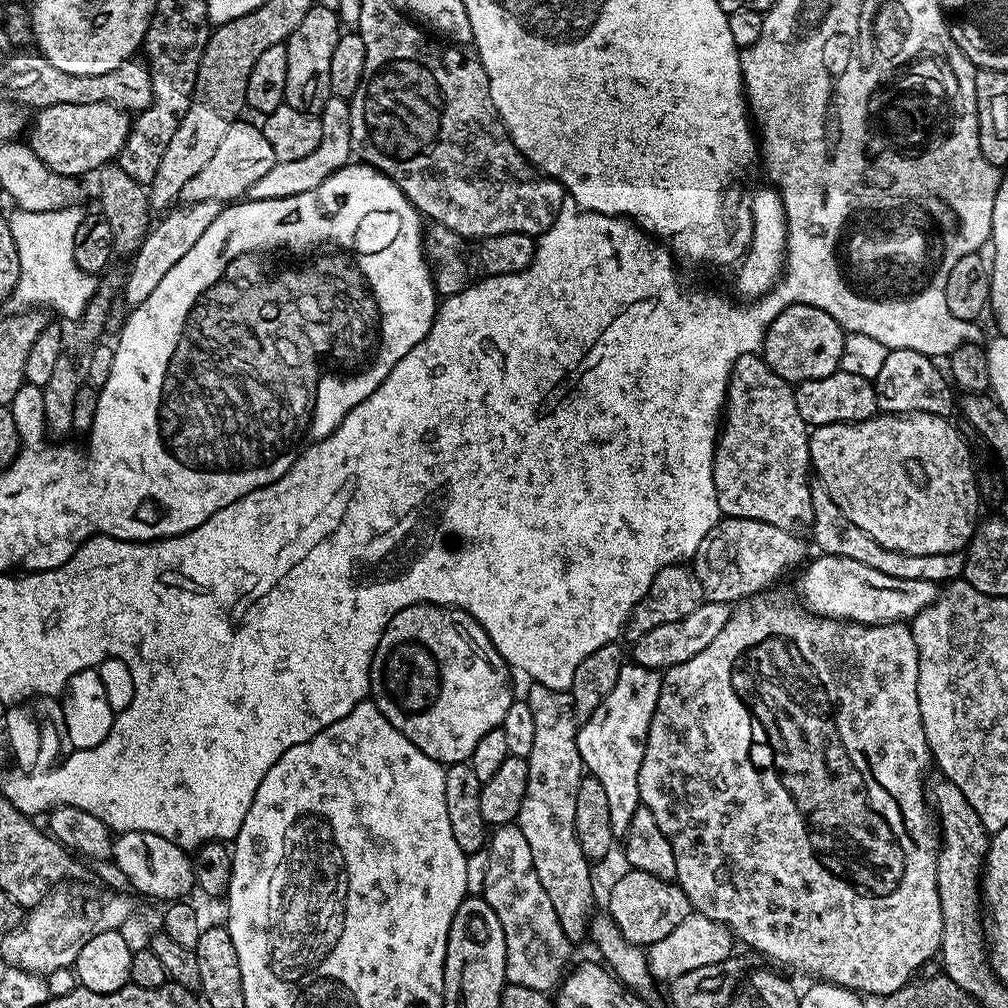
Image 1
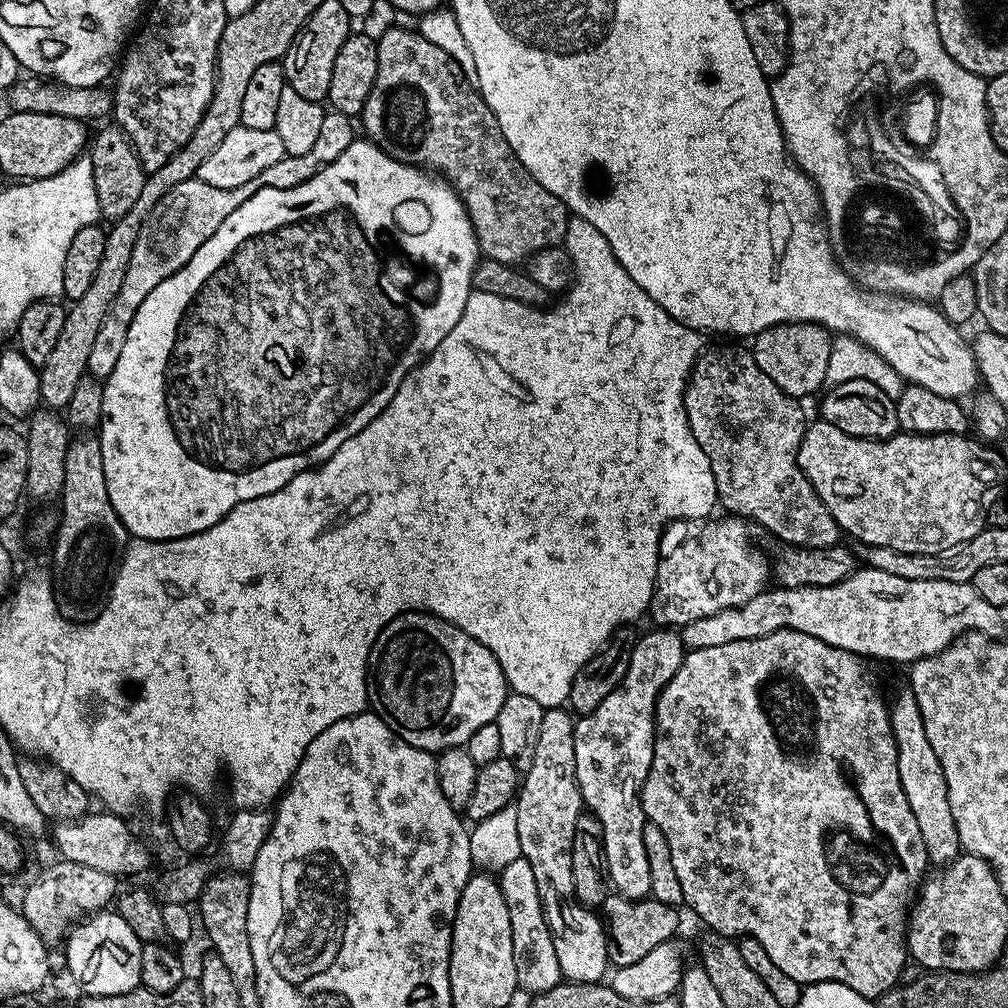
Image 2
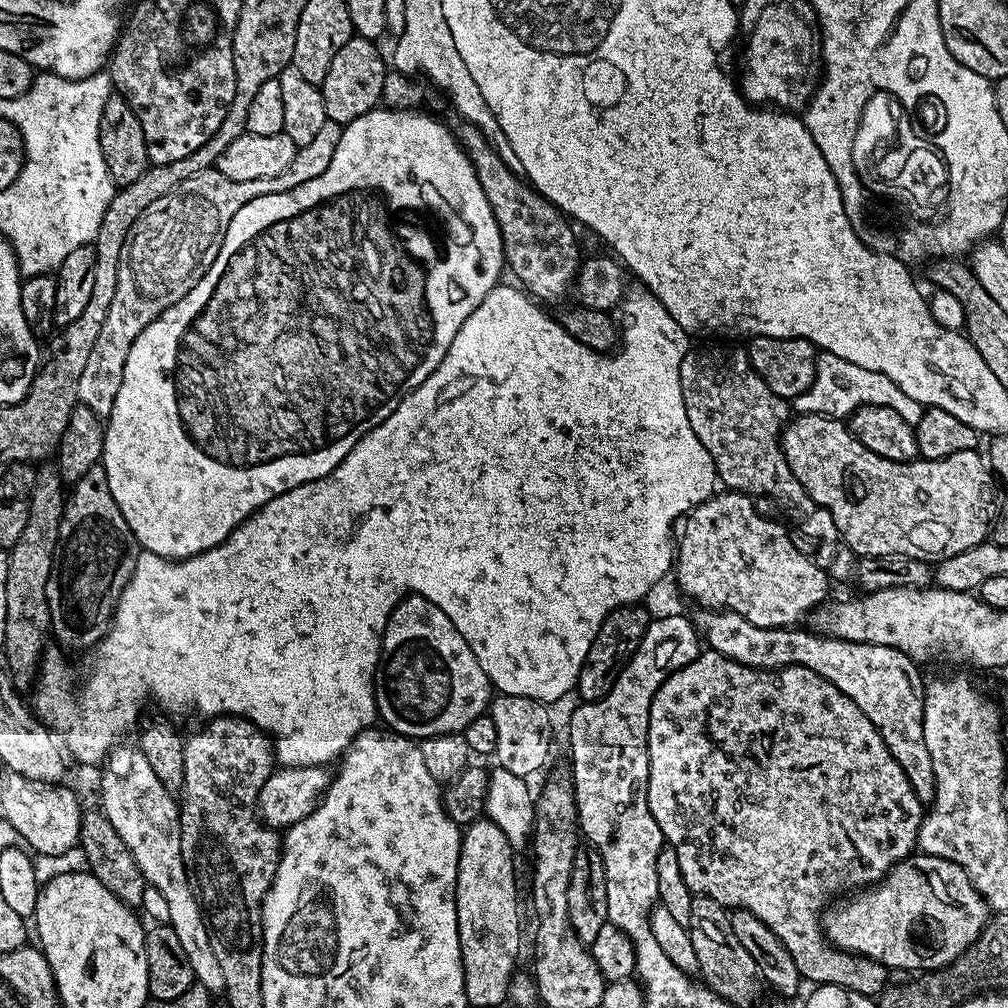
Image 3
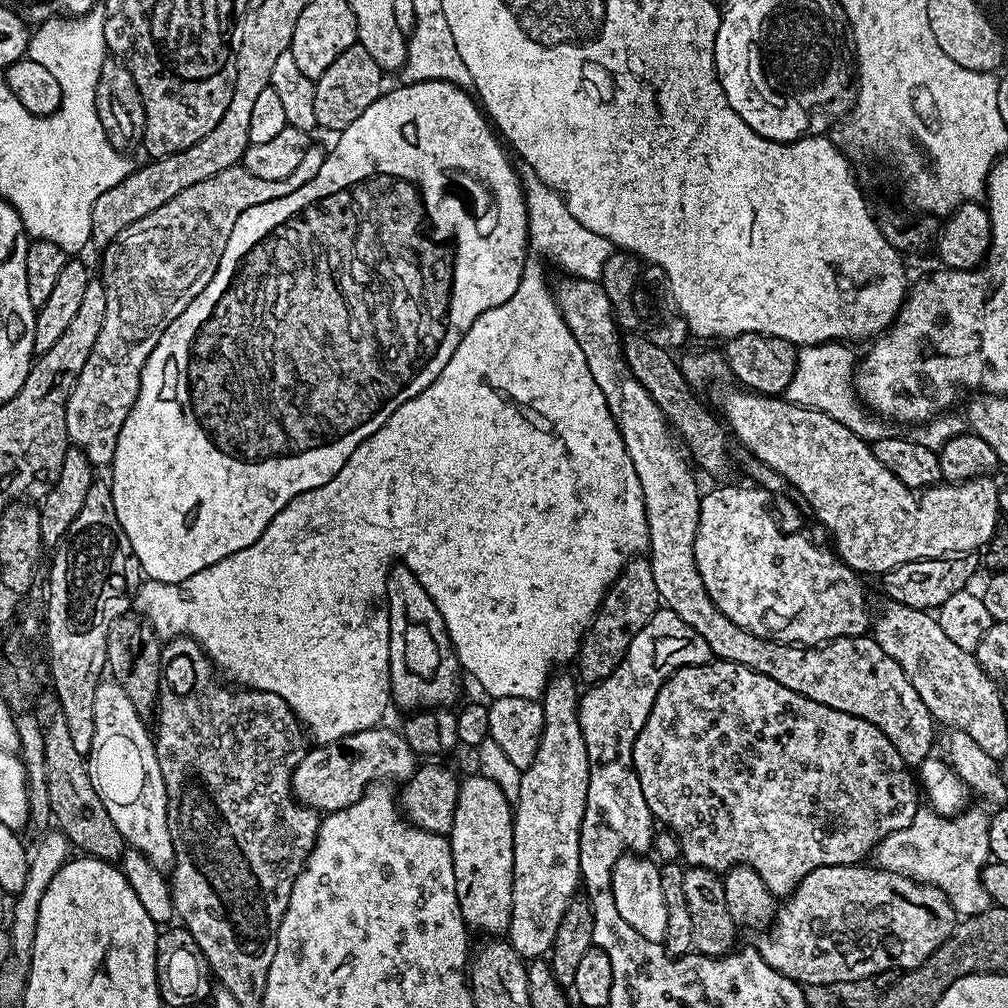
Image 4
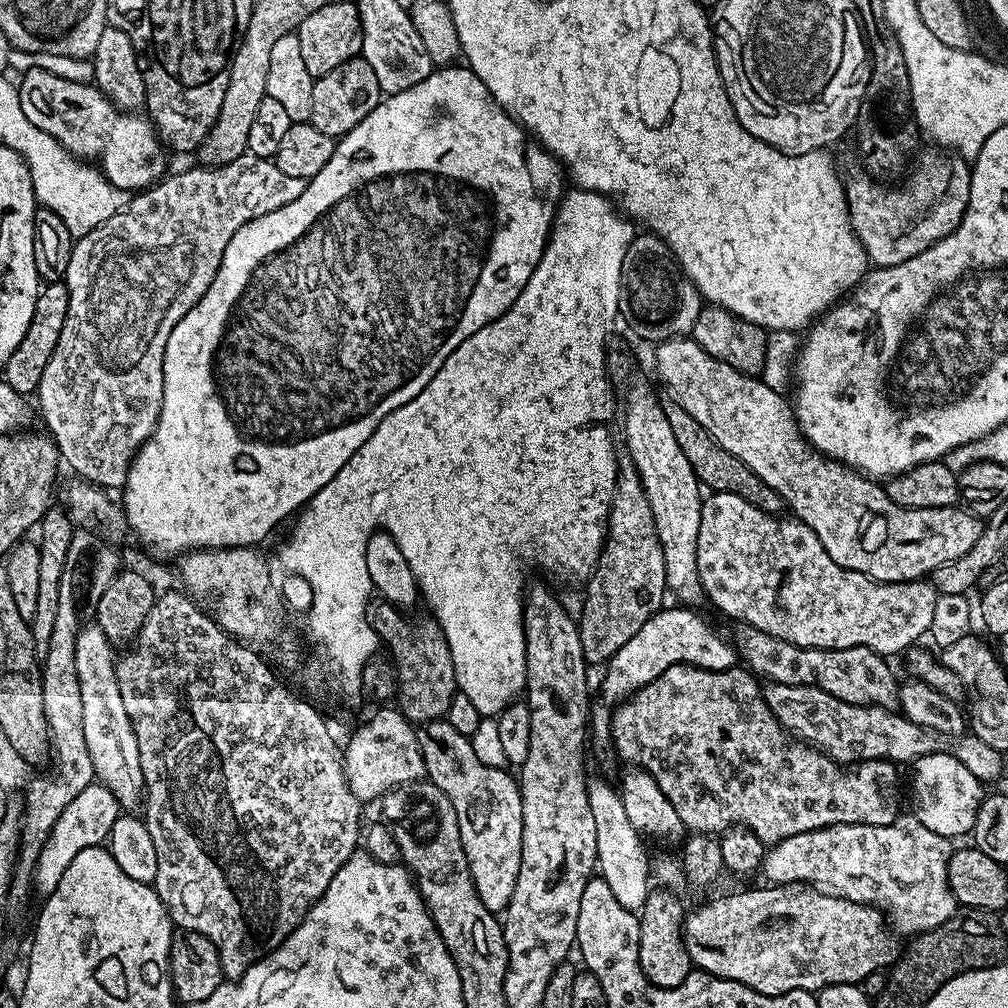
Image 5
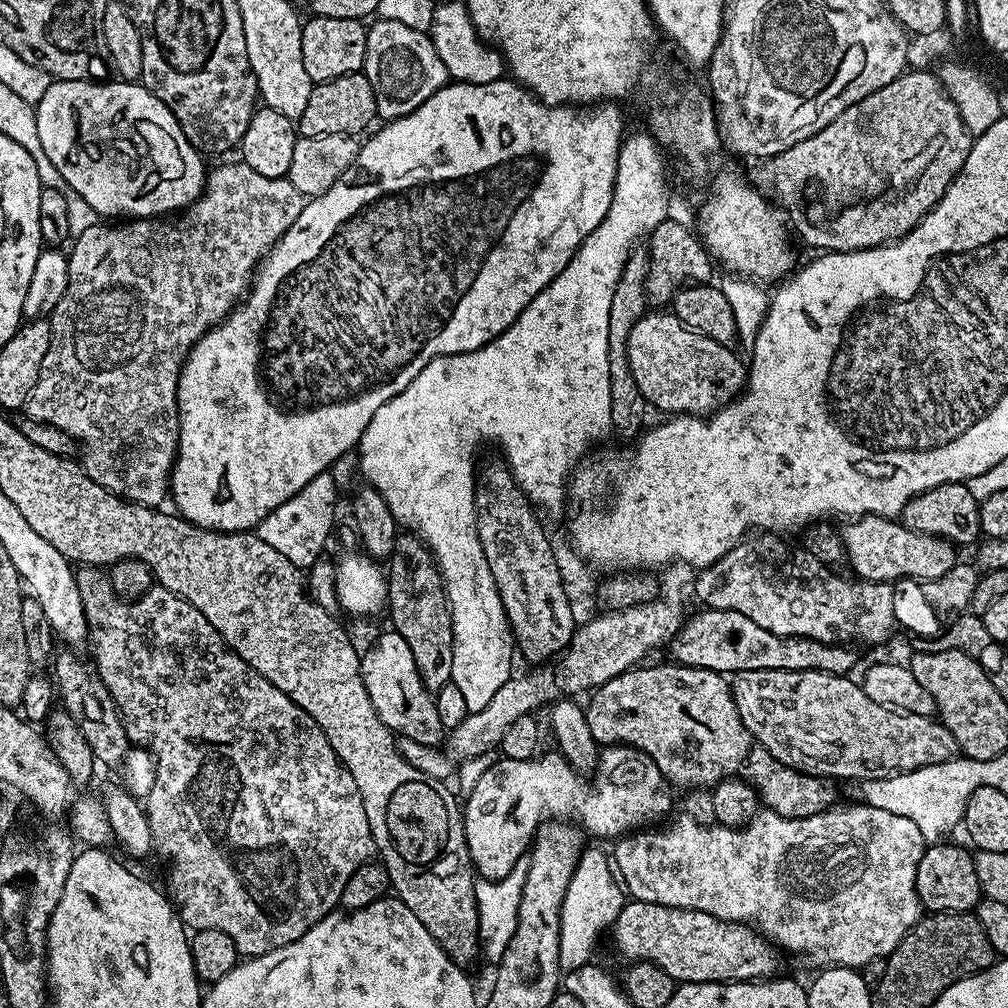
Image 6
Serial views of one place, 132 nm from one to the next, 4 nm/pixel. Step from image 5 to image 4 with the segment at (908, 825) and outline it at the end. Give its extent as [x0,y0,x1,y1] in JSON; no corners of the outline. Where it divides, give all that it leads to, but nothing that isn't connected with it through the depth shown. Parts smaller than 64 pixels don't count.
[875,807,992,917]

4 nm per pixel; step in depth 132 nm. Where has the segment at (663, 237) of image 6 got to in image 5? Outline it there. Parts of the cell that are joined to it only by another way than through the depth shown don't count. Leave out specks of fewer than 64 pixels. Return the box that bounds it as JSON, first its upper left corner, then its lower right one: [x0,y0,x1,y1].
[620,230,702,342]

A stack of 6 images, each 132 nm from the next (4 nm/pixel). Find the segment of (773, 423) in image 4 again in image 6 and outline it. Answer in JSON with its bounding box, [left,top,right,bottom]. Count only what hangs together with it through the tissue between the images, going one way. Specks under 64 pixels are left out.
[626,310,958,582]

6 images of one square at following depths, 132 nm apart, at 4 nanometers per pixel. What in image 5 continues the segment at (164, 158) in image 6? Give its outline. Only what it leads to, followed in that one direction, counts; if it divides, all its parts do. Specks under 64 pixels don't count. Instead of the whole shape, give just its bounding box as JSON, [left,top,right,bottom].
[18,68,165,190]

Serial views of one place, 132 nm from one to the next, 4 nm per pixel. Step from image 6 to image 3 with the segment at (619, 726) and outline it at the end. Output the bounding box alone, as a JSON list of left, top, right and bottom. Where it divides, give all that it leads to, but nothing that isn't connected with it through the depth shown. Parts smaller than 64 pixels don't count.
[648,650,926,998]

